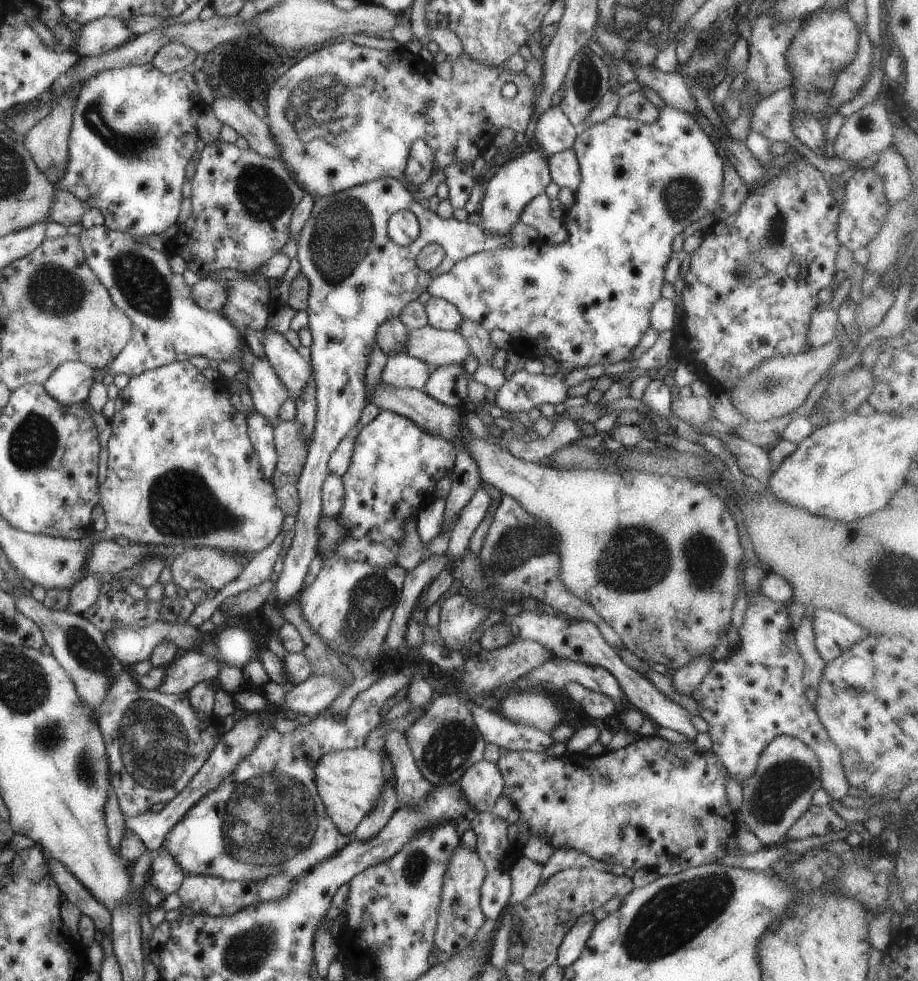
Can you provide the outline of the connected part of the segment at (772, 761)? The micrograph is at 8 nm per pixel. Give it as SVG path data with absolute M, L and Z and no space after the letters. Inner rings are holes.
M776 736L760 753L754 772L741 782L743 797L737 808L737 822L761 840L762 848L781 844L787 839L788 829L809 809L814 792L822 788L820 777L820 760L808 744L798 737Z

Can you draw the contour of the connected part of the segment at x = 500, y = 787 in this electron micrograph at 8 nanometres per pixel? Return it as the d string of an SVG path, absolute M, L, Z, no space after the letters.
M483 758L477 764L468 766L459 782L464 798L472 802L476 813L493 809L504 791L504 778L500 768L496 763Z

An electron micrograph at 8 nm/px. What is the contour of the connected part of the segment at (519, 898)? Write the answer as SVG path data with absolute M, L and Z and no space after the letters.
M520 857L511 870L512 886L509 905L520 904L538 886L544 864L538 864L527 857Z

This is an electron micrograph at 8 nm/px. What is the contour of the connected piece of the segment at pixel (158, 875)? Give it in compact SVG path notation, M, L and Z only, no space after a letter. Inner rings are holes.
M162 846L158 848L153 858L151 870L150 880L154 888L157 888L163 896L177 892L186 876L182 871L182 866L174 860L174 856Z

